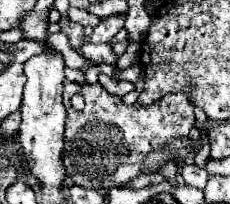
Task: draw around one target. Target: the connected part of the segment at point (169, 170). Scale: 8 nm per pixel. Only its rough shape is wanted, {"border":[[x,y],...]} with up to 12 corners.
{"border":[[166,162],[160,168],[160,174],[168,184],[178,186],[176,182],[178,166]]}

